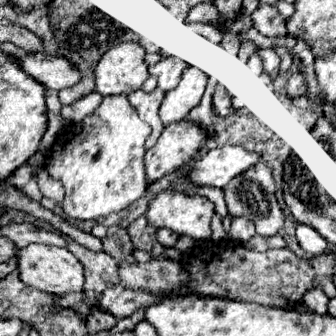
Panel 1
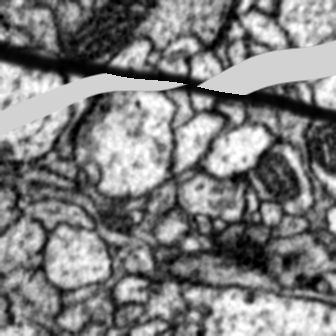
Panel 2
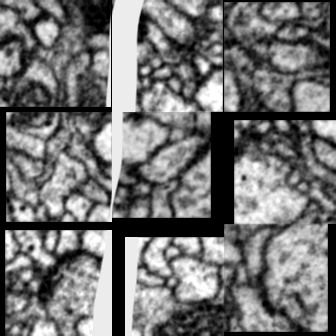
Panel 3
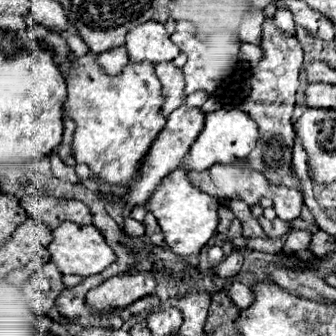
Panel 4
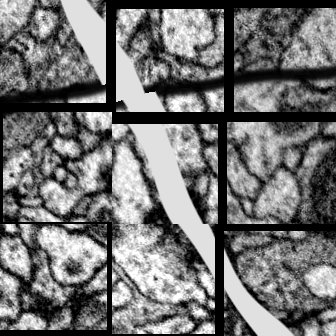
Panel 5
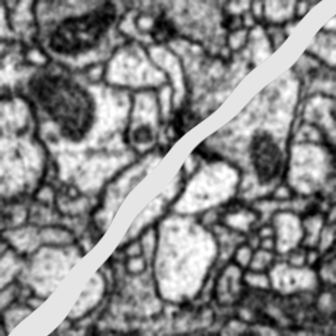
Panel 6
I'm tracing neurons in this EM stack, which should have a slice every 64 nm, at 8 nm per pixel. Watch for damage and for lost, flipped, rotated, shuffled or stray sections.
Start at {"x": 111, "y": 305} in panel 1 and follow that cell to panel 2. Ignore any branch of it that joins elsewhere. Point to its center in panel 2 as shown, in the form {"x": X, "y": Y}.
{"x": 131, "y": 290}

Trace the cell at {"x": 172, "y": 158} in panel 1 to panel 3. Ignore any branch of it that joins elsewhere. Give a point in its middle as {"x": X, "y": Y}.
{"x": 171, "y": 160}

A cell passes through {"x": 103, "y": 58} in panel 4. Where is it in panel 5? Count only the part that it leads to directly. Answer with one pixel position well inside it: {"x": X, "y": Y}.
{"x": 292, "y": 159}

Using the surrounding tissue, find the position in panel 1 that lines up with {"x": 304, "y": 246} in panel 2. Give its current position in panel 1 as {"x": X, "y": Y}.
{"x": 276, "y": 264}

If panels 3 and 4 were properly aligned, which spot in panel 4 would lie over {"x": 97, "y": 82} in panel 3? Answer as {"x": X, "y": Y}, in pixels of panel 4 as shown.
{"x": 281, "y": 182}

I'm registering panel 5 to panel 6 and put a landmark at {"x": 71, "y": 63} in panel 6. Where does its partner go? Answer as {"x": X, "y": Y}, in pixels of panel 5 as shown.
{"x": 317, "y": 150}

